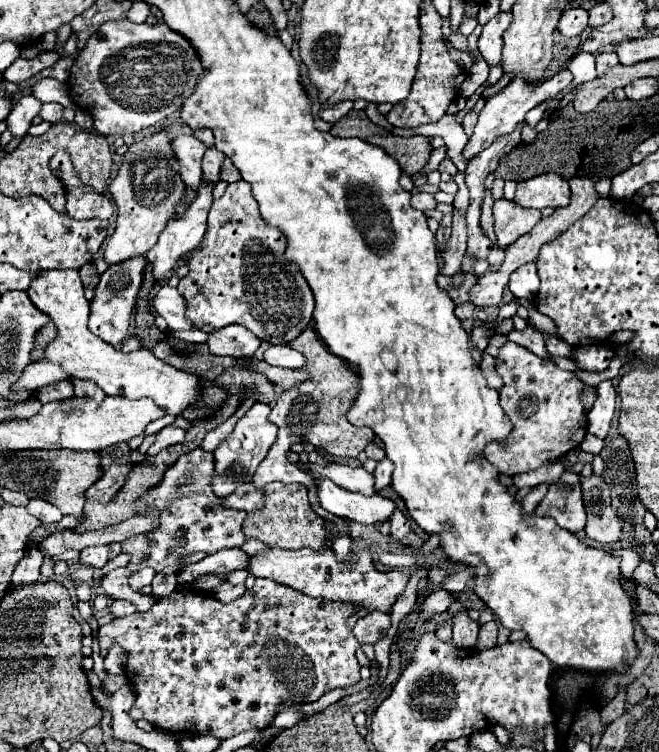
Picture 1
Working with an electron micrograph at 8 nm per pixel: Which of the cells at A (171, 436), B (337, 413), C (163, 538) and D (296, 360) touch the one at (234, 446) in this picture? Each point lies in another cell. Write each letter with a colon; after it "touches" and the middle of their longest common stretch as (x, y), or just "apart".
A: apart
B: touches (271, 445)
C: touches (210, 478)
D: apart

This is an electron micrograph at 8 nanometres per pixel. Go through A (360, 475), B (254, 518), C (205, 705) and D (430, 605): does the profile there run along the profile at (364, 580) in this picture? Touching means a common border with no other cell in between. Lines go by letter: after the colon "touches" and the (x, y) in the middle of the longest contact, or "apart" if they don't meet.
A: apart
B: touches (300, 548)
C: touches (308, 595)
D: apart

